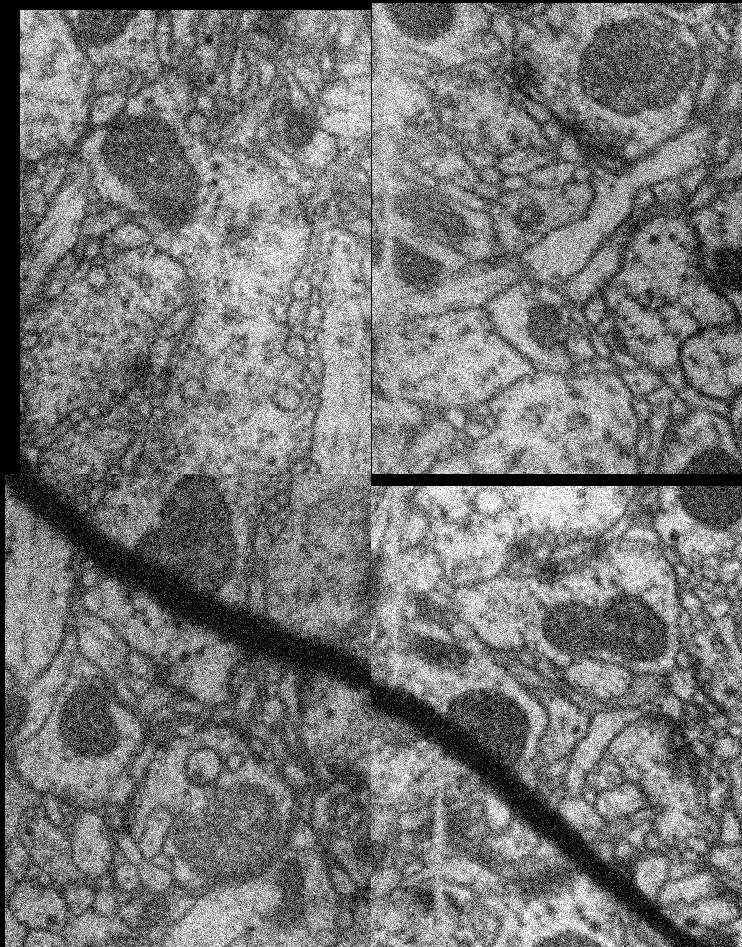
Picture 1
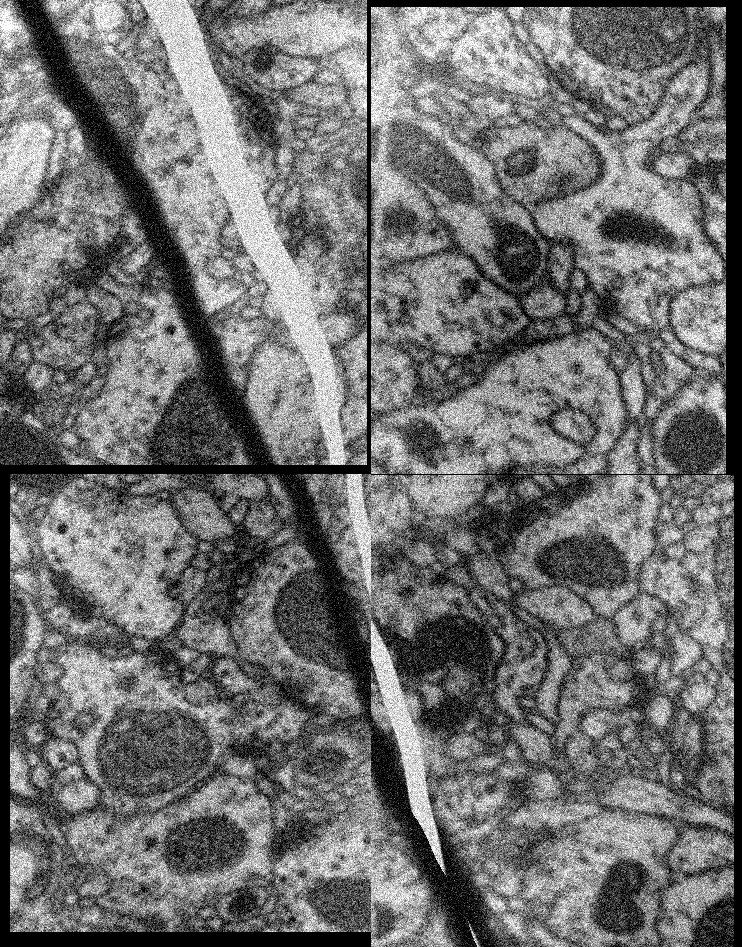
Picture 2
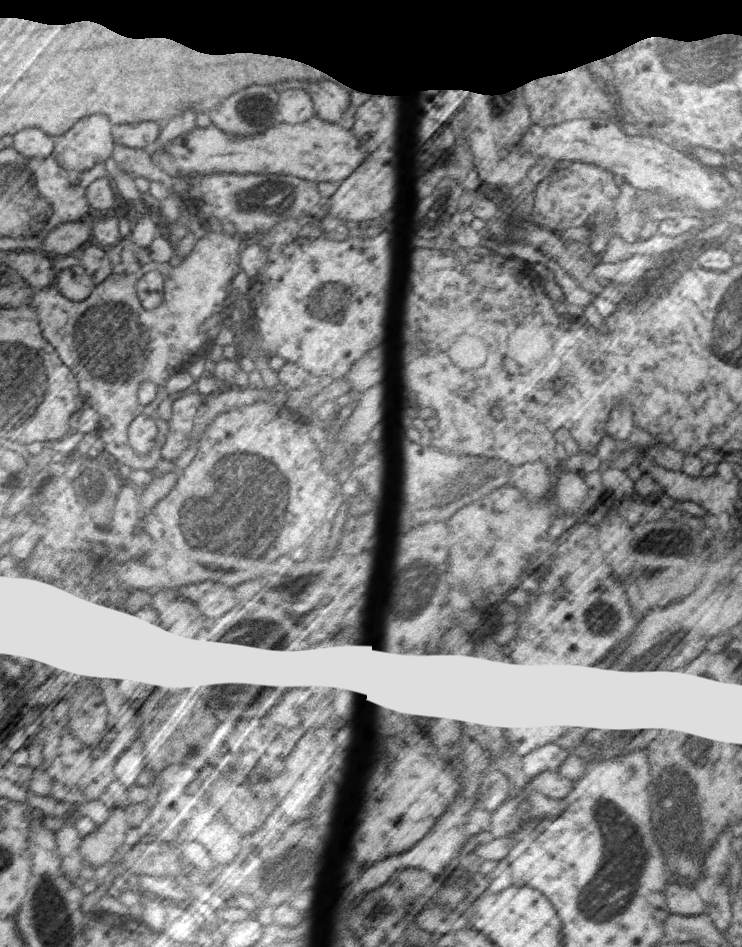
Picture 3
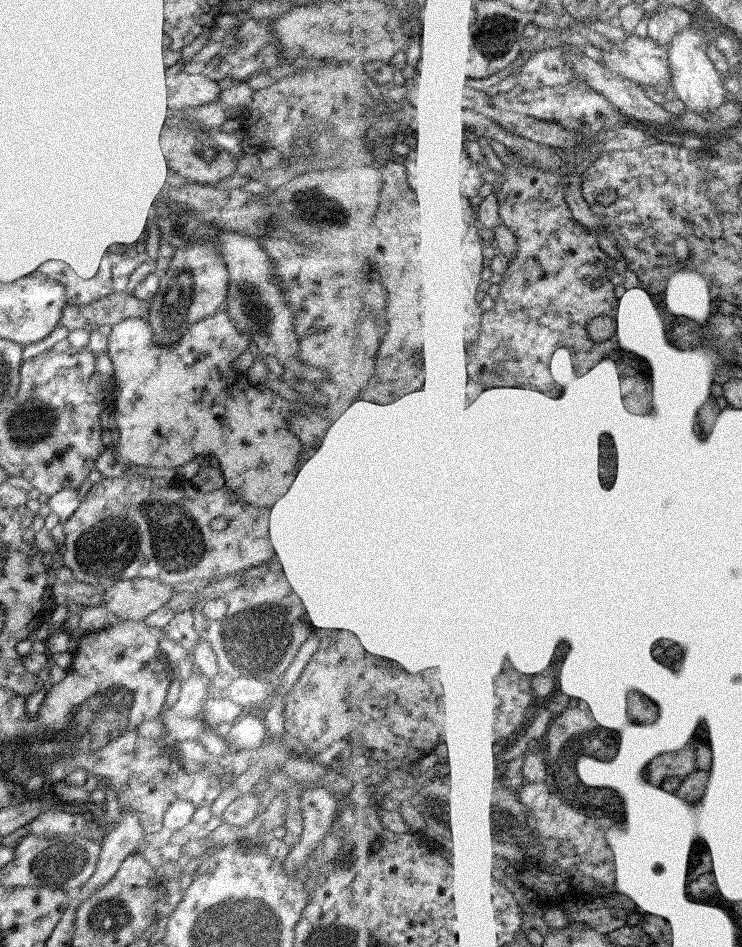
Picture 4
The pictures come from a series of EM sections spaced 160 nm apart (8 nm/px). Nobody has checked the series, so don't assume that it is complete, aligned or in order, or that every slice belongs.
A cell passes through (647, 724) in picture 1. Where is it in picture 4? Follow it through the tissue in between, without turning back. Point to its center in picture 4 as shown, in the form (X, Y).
(118, 677)

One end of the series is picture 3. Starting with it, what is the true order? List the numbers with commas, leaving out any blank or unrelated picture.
3, 2, 1, 4

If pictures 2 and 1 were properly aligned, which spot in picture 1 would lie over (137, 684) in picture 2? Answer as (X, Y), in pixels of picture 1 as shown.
(212, 765)

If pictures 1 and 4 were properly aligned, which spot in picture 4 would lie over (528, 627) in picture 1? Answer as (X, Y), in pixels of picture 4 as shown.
(221, 543)

